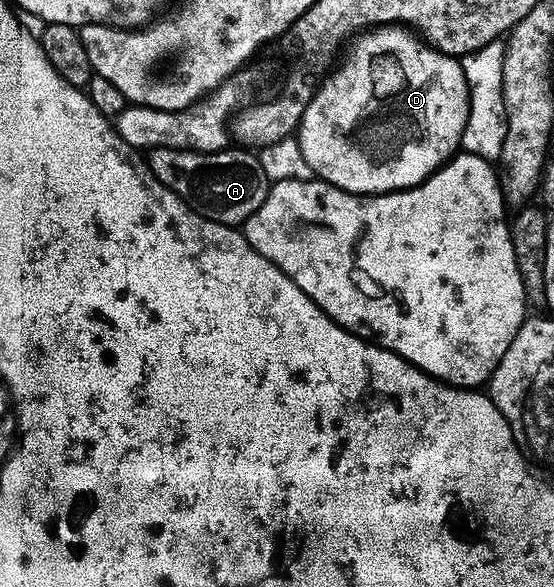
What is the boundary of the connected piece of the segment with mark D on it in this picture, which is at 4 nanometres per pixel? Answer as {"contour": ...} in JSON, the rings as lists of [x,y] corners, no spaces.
{"contour":[[[383,26],[364,36],[367,37],[354,48],[353,53],[349,56],[349,61],[341,69],[338,70],[337,68],[330,71],[324,81],[326,84],[323,85],[324,83],[322,83],[316,89],[301,118],[300,127],[295,132],[295,138],[299,142],[303,156],[307,158],[307,164],[311,166],[316,179],[325,180],[329,184],[334,184],[336,188],[353,192],[357,196],[375,196],[382,192],[399,192],[413,188],[416,184],[422,184],[431,173],[436,172],[444,161],[450,159],[462,147],[461,134],[468,119],[469,92],[458,57],[448,56],[438,52],[436,48],[430,48],[424,40],[413,35],[410,31]]]}

